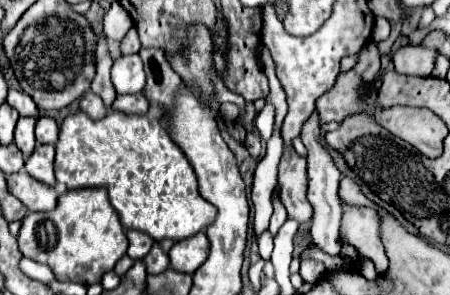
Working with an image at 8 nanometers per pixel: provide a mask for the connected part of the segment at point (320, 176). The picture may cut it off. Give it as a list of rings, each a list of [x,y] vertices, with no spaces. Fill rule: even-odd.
[[[311,114],[311,118],[303,124],[301,140],[307,148],[307,164],[309,164],[309,192],[307,198],[313,206],[313,224],[311,224],[311,236],[313,244],[319,246],[329,256],[339,256],[341,252],[341,238],[339,238],[339,222],[341,222],[341,200],[339,200],[339,180],[341,172],[337,170],[333,158],[329,156],[323,140],[321,140],[321,128],[317,114]]]

